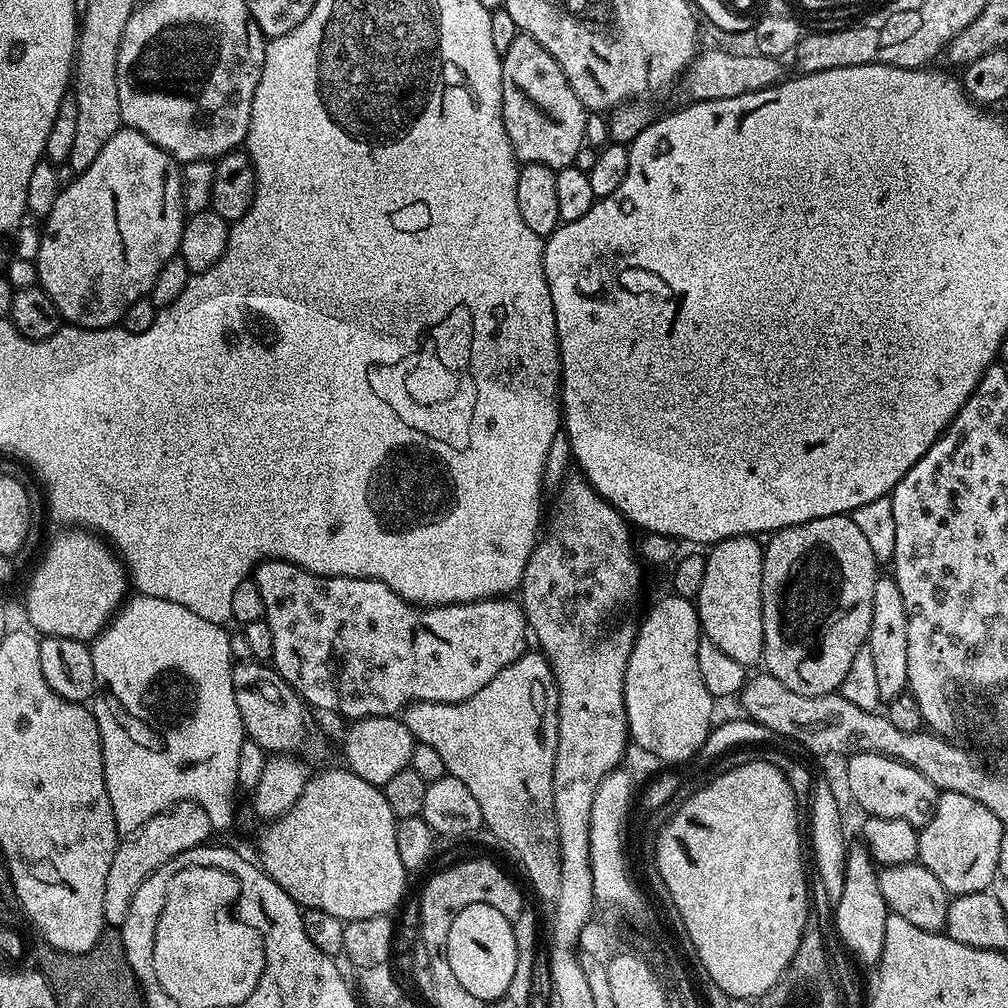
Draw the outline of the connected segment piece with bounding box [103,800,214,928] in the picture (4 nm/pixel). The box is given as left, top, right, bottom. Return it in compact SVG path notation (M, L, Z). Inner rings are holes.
M183 800L174 807L158 815L149 817L139 832L123 839L115 850L114 859L106 876L105 897L103 899L103 918L105 925L122 928L129 917L130 902L139 886L166 862L188 849L205 845L214 829L210 816L194 800Z

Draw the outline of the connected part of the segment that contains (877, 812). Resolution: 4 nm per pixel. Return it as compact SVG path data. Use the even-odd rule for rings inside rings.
M856 752L847 757L848 792L856 799L858 807L868 816L902 818L916 829L923 828L936 809L938 790L925 776L910 766L882 754Z

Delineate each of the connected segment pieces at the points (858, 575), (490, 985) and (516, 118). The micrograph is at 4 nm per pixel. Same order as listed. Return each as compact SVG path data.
M851 515L827 516L814 518L810 522L795 524L789 528L781 528L771 533L770 539L764 544L764 561L762 562L762 630L764 631L764 658L762 661L767 675L778 678L782 686L794 690L794 694L803 696L825 696L839 689L842 678L846 678L846 670L850 670L850 662L854 662L854 654L866 647L870 634L870 622L874 614L874 586L878 579L878 563L870 543L866 542L865 535L852 521Z
M468 908L468 912L456 920L456 928L452 928L448 952L452 952L452 968L456 968L456 976L464 980L464 988L472 988L476 996L496 996L496 992L504 992L504 984L508 984L508 976L512 976L516 952L512 952L512 932L508 932L508 924L504 924L492 908Z
M517 34L514 42L510 42L510 50L500 61L502 70L502 118L506 126L506 134L510 138L510 146L514 150L517 161L521 165L541 164L547 168L570 168L577 163L576 155L580 147L585 147L587 120L589 111L578 102L578 94L570 86L566 74L558 66L558 62L533 36Z

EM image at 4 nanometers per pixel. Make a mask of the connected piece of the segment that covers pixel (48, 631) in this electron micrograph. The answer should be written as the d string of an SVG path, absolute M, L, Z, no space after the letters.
M72 526L64 530L61 536L54 537L52 545L45 550L44 557L28 584L28 597L24 600L24 608L28 611L29 622L33 624L31 627L41 637L57 636L91 642L120 611L129 592L130 581L123 559L113 551L108 541L91 531Z

